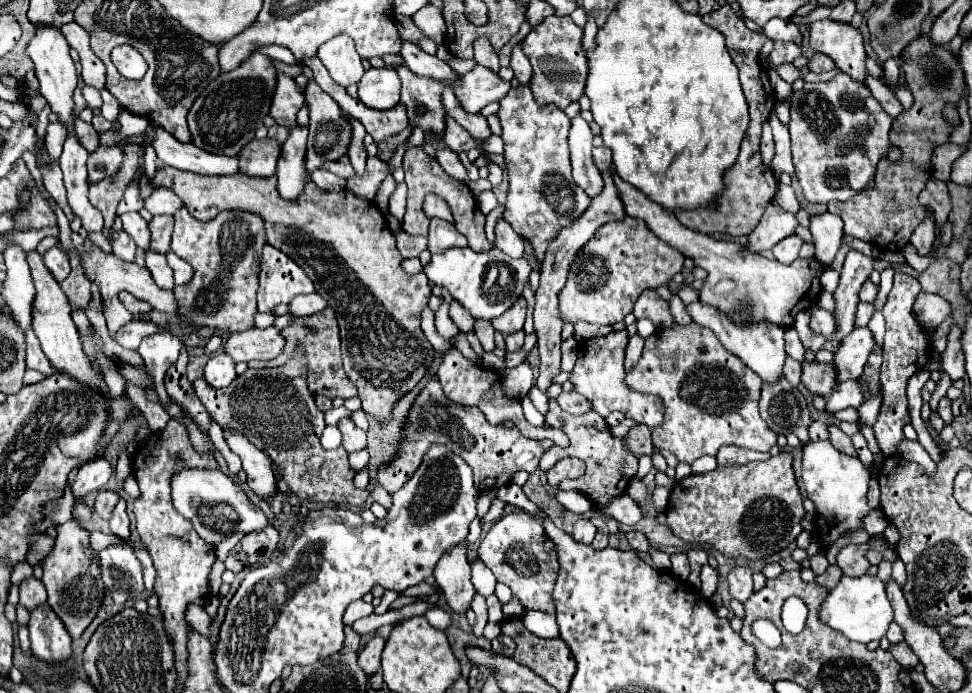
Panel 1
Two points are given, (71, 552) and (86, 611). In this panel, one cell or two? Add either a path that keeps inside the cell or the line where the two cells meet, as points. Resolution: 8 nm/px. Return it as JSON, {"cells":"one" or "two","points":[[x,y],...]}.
{"cells":"one","points":[[68,583]]}

